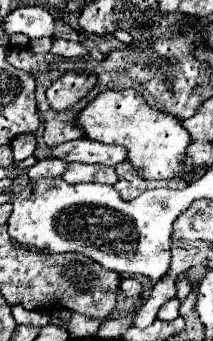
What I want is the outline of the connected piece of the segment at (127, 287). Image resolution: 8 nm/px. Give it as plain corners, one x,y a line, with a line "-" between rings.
123,278
119,288
121,288
123,296
131,296
131,298
137,298
143,294
143,284
137,278

